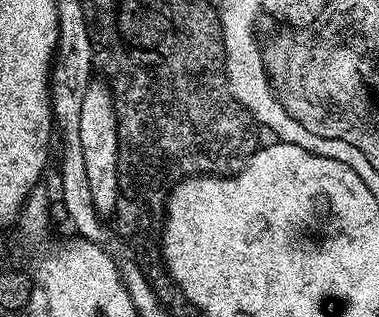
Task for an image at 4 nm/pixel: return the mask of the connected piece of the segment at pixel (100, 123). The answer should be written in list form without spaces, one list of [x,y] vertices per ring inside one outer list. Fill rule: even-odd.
[[[93,81],[88,84],[86,97],[82,97],[82,117],[78,128],[78,138],[82,141],[82,158],[86,164],[86,177],[90,180],[90,197],[94,201],[94,209],[102,217],[111,216],[115,212],[116,201],[120,196],[119,141],[115,109],[112,89],[107,82]]]

